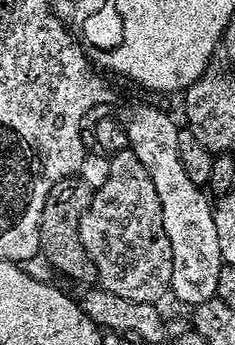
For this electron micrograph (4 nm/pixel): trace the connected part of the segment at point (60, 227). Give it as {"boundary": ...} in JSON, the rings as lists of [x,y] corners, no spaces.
{"boundary":[[[78,176],[63,178],[58,184],[54,184],[54,188],[50,188],[40,217],[40,254],[42,258],[45,258],[58,273],[65,274],[66,277],[73,278],[76,282],[88,282],[84,284],[92,284],[97,281],[96,270],[89,262],[88,253],[82,248],[80,239],[80,221],[86,208],[90,208],[93,193],[94,187],[86,184],[86,180],[82,180]]]}

